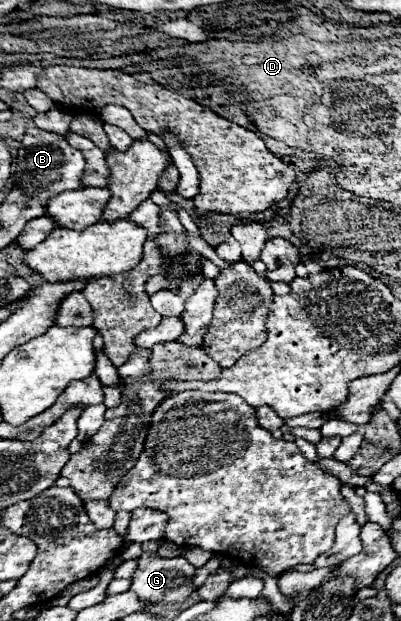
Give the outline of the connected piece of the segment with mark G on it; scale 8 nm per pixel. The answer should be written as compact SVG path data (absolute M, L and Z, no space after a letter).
M144 552L132 580L132 592L146 604L182 602L192 594L196 568L186 558L162 558L158 552Z

